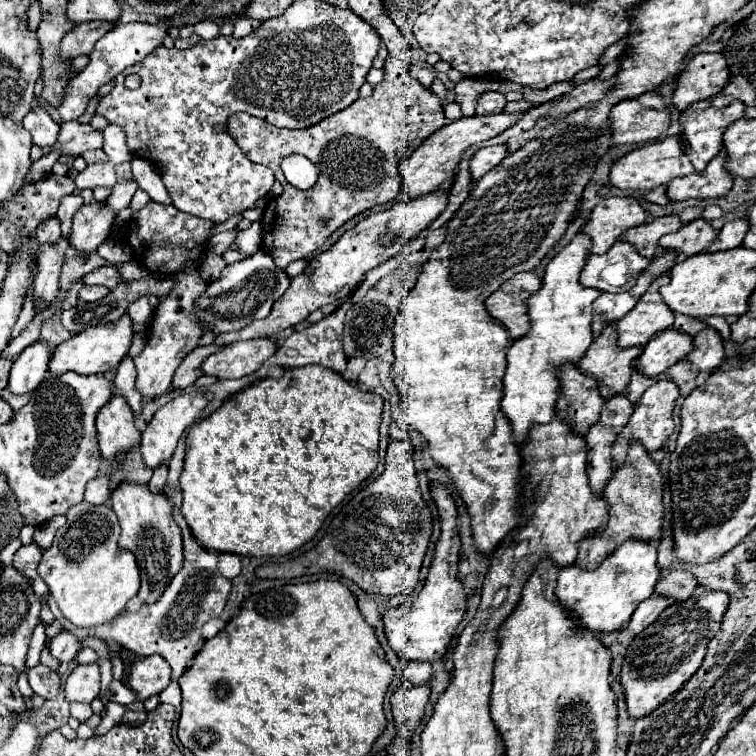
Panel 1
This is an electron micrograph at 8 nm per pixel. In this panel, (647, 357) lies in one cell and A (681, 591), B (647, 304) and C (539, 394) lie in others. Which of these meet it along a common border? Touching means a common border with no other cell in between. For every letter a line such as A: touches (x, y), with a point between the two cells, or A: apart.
A: apart
B: touches (656, 334)
C: apart

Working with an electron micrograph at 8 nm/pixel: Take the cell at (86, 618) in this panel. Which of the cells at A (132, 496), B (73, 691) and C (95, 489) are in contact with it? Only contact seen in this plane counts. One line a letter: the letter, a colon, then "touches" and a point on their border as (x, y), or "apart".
A: touches (125, 547)
B: apart
C: touches (95, 504)

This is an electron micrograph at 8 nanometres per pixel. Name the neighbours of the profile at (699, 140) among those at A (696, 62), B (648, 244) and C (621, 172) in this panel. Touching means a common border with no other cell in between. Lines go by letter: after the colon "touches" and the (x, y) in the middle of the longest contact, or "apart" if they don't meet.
A: touches (701, 100)
B: apart
C: touches (692, 165)

